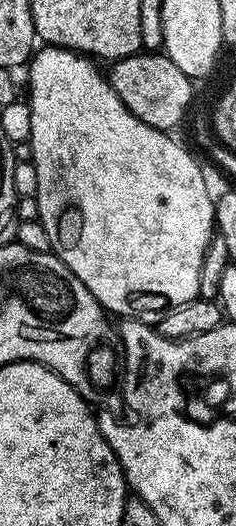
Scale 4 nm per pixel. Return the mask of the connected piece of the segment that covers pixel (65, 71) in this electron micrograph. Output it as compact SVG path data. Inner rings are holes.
M43 47L30 58L27 73L27 85L31 88L31 161L35 164L35 190L33 196L39 205L39 222L49 235L51 252L60 257L85 283L85 287L96 297L108 314L119 319L134 319L150 322L185 303L196 300L201 283L201 267L205 259L205 251L212 237L216 236L215 201L213 193L207 190L207 181L203 178L203 169L195 162L195 157L179 141L174 141L170 132L149 127L141 119L137 119L121 103L117 91L113 91L110 80L98 69L90 56L75 52L74 49Z

